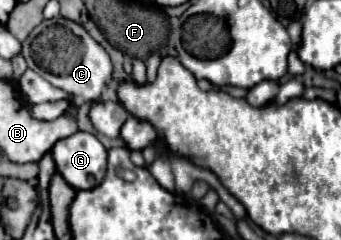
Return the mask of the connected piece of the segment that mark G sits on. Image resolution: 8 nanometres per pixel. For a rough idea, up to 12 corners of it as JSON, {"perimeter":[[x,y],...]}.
{"perimeter":[[92,133],[52,147],[56,171],[74,189],[96,187],[106,147]]}

